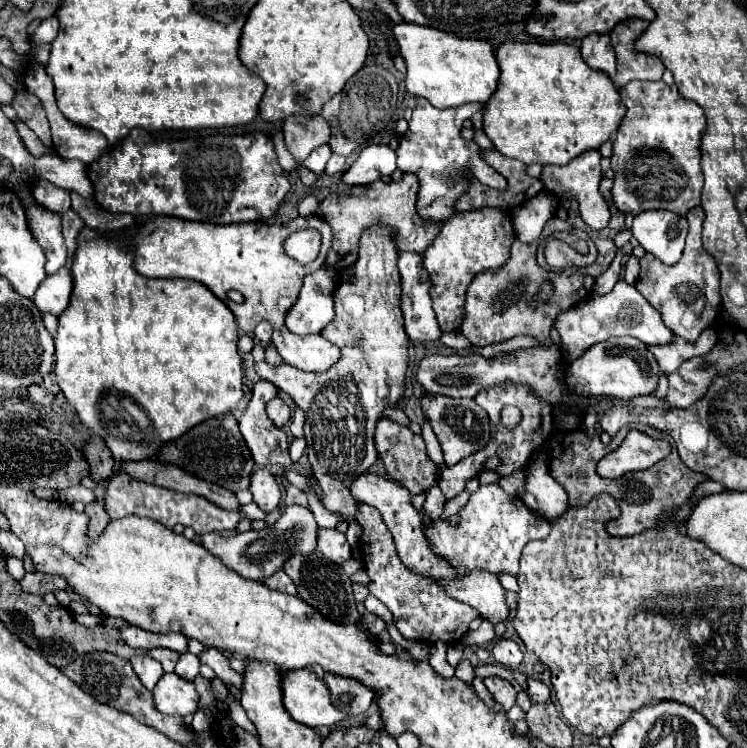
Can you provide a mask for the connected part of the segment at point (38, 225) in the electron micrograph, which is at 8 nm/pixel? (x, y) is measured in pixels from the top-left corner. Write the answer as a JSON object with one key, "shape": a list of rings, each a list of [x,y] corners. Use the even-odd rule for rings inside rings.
{"shape":[[[30,204],[26,208],[28,228],[36,242],[44,248],[48,258],[46,272],[54,274],[60,266],[66,264],[66,244],[62,238],[62,216],[52,214],[52,210],[44,210],[40,204]]]}

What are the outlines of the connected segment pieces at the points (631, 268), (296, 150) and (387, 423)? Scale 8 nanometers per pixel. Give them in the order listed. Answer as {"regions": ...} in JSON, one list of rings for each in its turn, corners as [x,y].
{"regions":[[[[630,256],[630,258],[628,258],[628,262],[626,262],[626,268],[624,268],[624,272],[626,272],[624,280],[628,280],[630,284],[634,284],[634,282],[636,282],[636,278],[638,278],[638,270],[640,270],[638,258],[636,258],[636,256]]],[[[322,116],[286,118],[282,130],[286,148],[290,150],[290,154],[298,164],[302,164],[314,148],[328,144],[330,138],[330,126]]],[[[382,418],[376,426],[376,450],[386,464],[386,472],[406,486],[412,494],[428,492],[436,484],[436,464],[428,458],[426,446],[420,434],[414,434],[410,428],[400,426],[388,418]]]]}

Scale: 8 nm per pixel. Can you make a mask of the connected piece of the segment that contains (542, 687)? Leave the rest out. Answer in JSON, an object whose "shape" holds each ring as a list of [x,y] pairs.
{"shape":[[[528,678],[528,694],[530,694],[530,700],[536,704],[536,702],[548,702],[550,700],[550,690],[544,682],[536,680],[536,678]]]}

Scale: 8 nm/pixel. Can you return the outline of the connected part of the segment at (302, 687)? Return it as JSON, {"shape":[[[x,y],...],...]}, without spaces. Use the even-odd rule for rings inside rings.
{"shape":[[[284,670],[282,672],[282,698],[290,716],[310,728],[328,728],[344,716],[332,706],[328,688],[310,670]]]}

